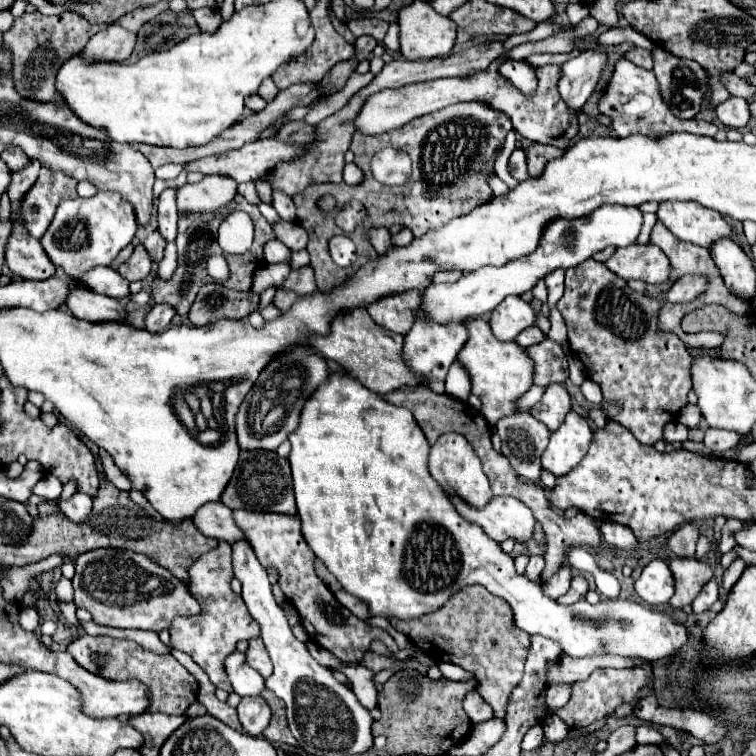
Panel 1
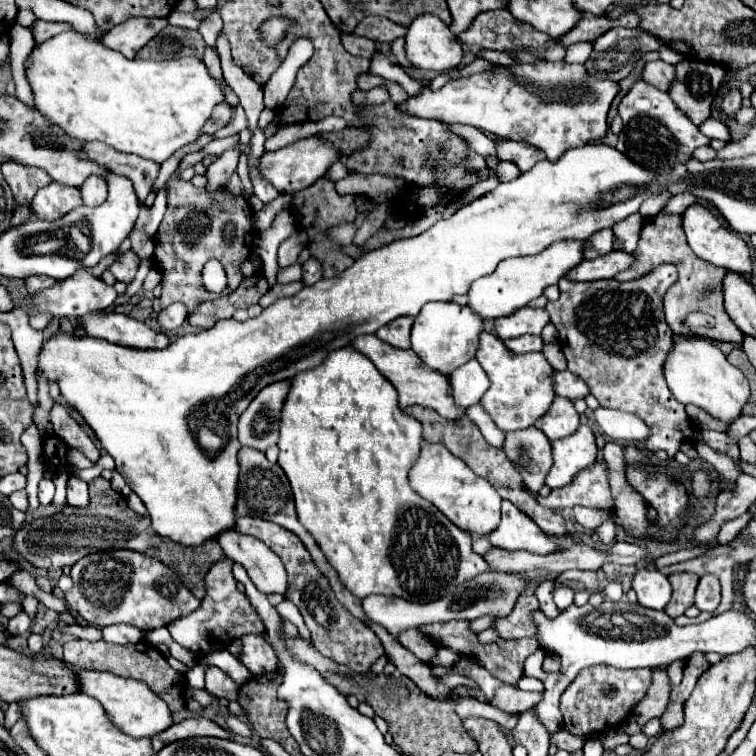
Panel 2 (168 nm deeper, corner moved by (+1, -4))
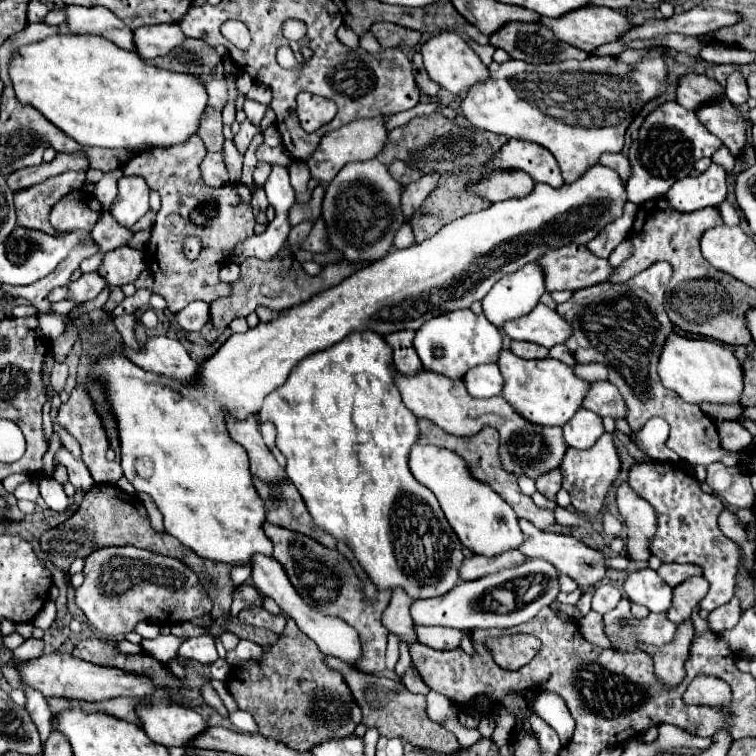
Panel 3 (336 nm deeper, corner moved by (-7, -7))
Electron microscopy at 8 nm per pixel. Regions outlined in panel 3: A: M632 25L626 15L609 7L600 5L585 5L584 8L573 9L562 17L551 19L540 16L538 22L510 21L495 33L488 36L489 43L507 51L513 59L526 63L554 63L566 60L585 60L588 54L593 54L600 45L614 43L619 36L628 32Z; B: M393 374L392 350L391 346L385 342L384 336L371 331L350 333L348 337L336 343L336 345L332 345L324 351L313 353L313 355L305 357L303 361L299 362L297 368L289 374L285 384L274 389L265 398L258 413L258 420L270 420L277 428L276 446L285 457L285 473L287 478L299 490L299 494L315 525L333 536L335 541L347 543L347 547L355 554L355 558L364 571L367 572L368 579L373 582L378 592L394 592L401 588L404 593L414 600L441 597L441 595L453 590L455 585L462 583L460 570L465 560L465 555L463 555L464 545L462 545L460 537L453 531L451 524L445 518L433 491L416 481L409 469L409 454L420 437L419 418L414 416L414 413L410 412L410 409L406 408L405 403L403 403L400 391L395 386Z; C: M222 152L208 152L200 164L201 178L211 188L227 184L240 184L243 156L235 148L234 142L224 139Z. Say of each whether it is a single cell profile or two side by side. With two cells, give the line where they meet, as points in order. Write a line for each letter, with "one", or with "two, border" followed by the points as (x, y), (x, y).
A: two, border (538, 22), (546, 25), (560, 40), (583, 50), (587, 54)
B: one
C: two, border (222, 152), (223, 162), (230, 183)

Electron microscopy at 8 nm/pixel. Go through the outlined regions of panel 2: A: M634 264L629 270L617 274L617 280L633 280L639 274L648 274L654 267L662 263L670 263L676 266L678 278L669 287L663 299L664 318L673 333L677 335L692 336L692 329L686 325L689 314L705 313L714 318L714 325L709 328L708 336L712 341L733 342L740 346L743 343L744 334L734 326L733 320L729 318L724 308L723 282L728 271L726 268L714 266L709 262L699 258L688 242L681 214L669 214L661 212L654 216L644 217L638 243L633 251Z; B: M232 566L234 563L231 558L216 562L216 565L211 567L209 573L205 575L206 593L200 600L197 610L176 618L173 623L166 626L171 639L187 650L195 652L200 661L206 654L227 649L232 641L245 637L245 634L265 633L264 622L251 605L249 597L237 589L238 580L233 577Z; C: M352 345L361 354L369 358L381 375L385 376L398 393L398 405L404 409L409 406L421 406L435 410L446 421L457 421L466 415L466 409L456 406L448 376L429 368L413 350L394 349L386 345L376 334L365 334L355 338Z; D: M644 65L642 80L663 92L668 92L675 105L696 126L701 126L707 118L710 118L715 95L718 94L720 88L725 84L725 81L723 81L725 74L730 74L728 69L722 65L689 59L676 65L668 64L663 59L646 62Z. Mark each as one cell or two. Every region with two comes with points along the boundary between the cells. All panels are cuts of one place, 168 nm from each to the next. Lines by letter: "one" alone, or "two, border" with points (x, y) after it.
A: one
B: one
C: one
D: two, border (675, 65), (675, 79), (668, 89), (669, 92)

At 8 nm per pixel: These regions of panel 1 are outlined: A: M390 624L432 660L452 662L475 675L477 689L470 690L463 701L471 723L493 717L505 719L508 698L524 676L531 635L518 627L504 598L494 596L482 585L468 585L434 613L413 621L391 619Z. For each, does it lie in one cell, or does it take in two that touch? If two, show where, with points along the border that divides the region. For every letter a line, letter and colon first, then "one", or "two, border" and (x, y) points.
A: two, border (477, 689), (480, 696), (493, 710), (494, 716)

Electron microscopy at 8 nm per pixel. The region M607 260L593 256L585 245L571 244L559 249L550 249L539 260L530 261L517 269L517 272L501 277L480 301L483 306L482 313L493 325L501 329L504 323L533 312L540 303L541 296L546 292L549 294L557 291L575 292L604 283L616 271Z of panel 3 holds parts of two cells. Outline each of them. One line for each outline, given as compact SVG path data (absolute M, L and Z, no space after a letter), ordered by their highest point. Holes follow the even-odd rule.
M571 244L548 250L539 258L539 264L543 268L545 288L550 294L575 292L604 283L616 271L607 260L593 256L585 245Z
M539 260L530 261L517 269L517 272L508 273L501 277L493 287L483 297L483 314L497 328L502 328L504 323L520 319L521 317L533 312L533 309L540 303L541 296L547 292L543 268L540 267Z

